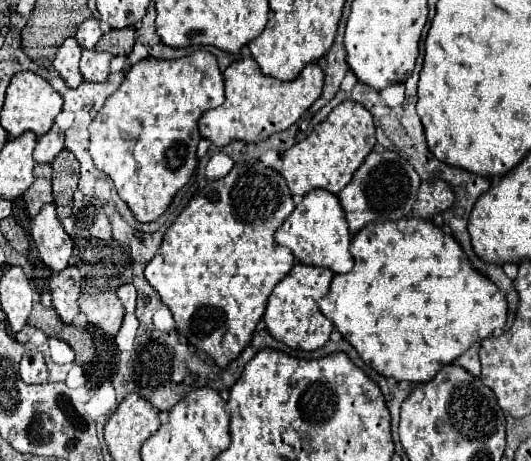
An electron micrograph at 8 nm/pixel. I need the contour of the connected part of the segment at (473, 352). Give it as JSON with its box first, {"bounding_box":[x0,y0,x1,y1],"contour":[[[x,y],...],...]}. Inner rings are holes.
{"bounding_box":[458,343,480,375],"contour":[[[474,343],[460,359],[458,359],[458,363],[466,369],[466,371],[470,371],[472,375],[480,375],[480,361],[478,361],[478,349],[480,349],[480,343]]]}

